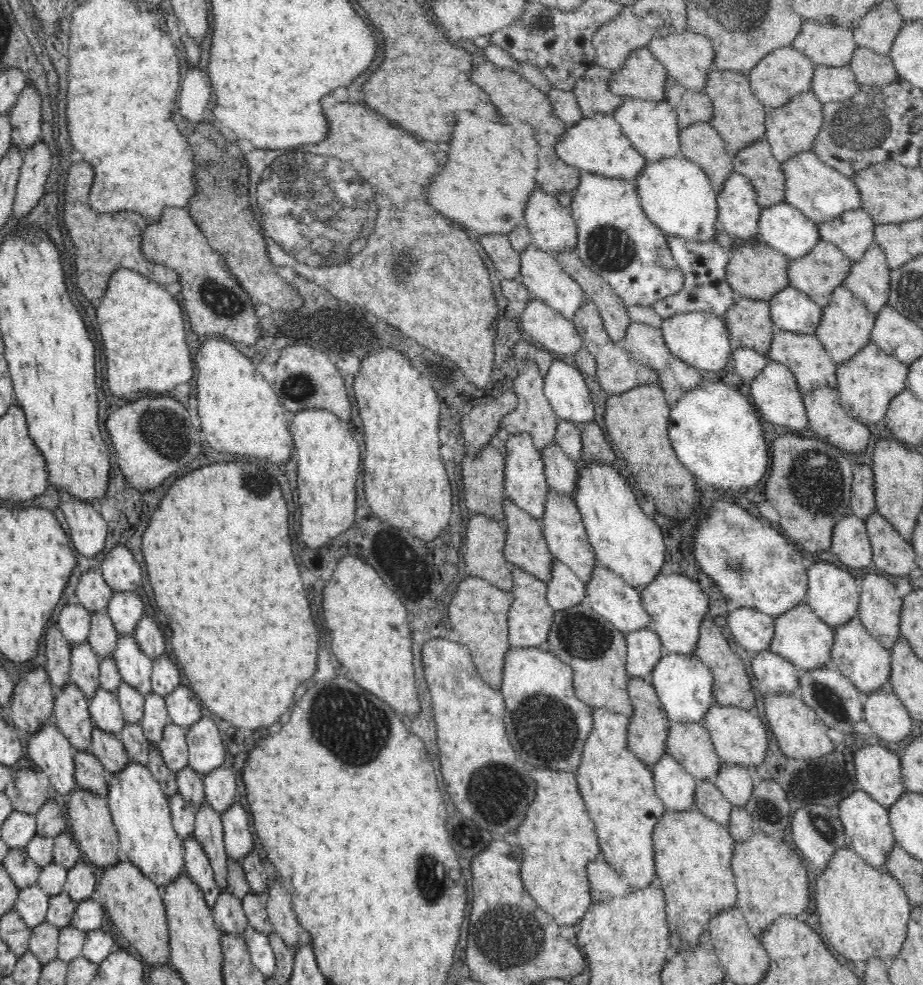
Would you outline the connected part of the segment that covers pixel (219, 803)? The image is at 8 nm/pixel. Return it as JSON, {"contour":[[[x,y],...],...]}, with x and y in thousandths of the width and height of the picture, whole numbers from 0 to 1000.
{"contour":[[[245,778],[234,780],[220,791],[220,797],[222,812],[234,826],[245,826],[254,818],[258,796],[256,796],[256,786],[249,780]]]}

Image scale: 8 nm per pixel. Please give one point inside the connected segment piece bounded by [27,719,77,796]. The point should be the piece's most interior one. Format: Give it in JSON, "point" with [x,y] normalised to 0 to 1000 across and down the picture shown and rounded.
{"point":[56,764]}

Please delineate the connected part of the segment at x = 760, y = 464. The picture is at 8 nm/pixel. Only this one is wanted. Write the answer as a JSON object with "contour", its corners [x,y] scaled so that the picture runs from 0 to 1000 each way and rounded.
{"contour":[[[790,384],[784,388],[767,388],[752,392],[741,399],[725,415],[724,445],[729,457],[743,475],[753,483],[770,493],[802,497],[820,493],[832,479],[832,452],[823,430],[820,414],[810,408],[808,402],[797,395],[797,387]]]}

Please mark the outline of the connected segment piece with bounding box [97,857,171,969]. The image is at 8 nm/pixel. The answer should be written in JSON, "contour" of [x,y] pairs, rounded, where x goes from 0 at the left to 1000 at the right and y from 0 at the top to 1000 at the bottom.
{"contour":[[[132,870],[125,880],[111,885],[107,897],[105,904],[113,909],[114,926],[141,959],[163,981],[173,984],[184,980],[183,940],[176,906],[169,896],[157,891],[139,872]]]}

